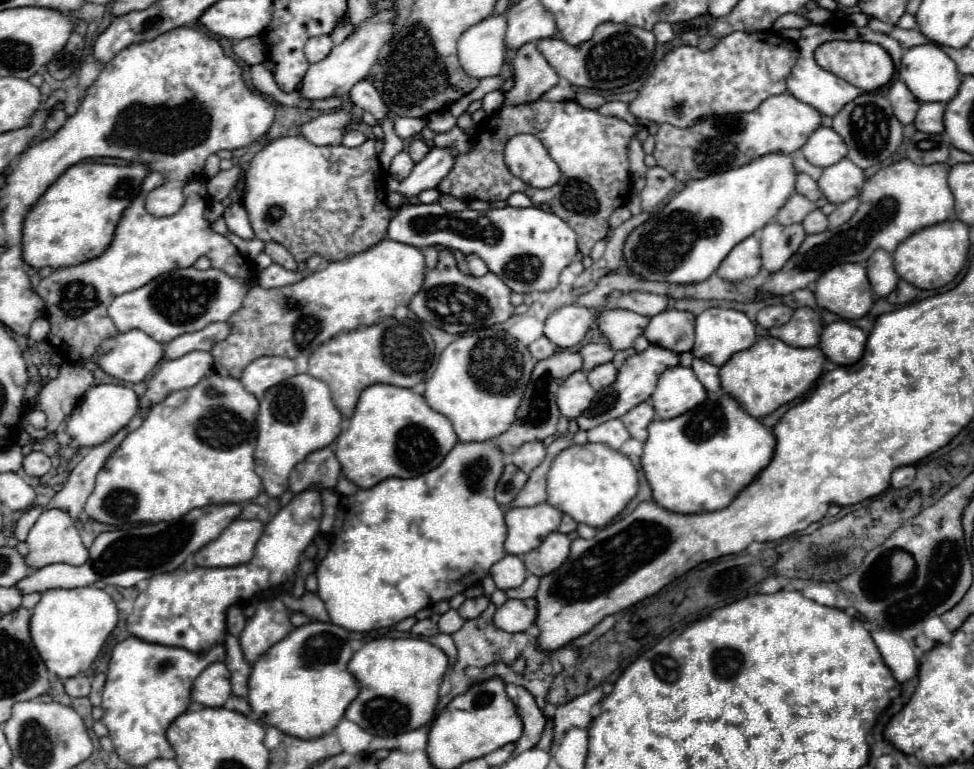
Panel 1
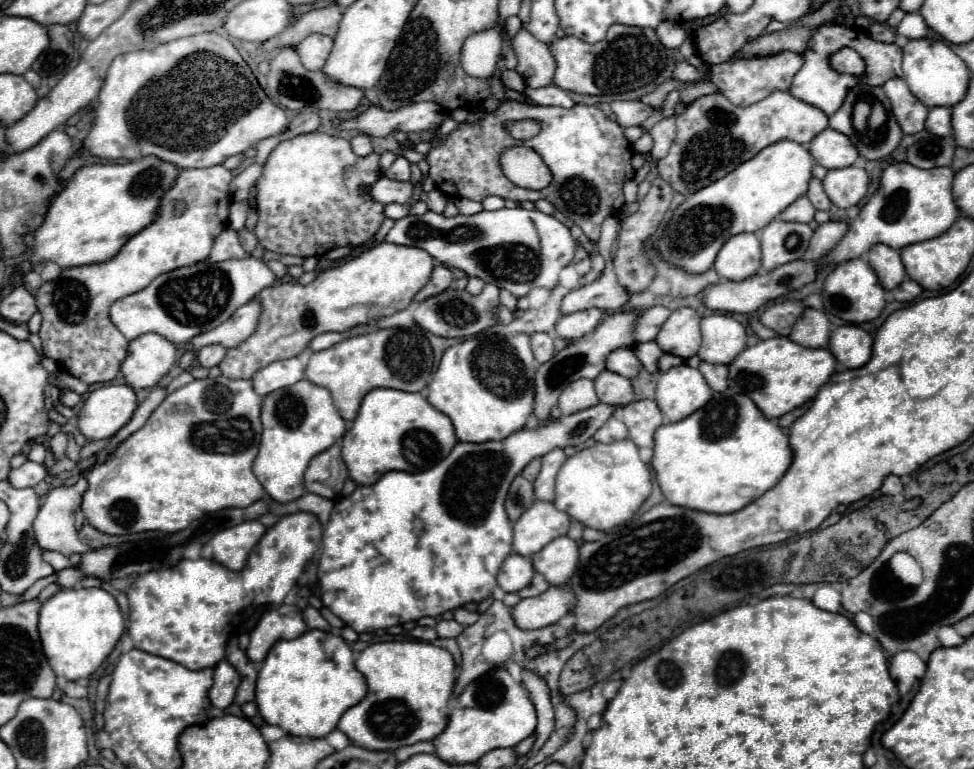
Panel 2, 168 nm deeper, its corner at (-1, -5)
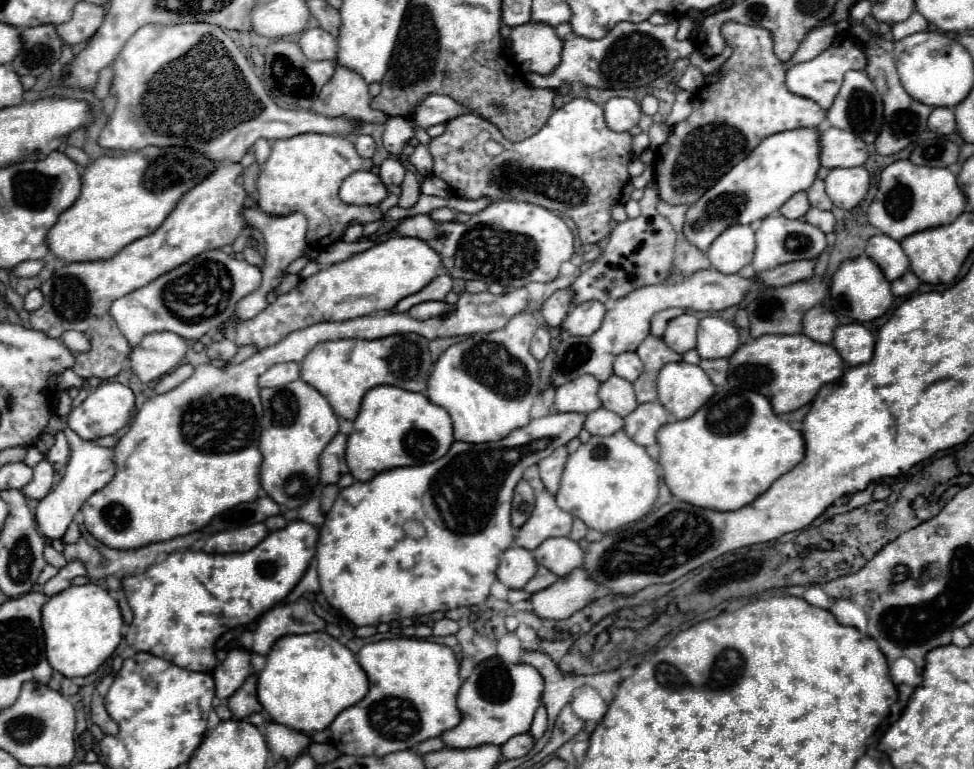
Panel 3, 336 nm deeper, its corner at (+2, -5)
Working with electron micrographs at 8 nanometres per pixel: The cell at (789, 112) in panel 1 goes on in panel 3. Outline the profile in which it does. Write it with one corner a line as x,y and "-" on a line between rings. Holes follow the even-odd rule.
725,22
721,34
733,52
719,68
719,80
705,84
699,90
693,114
673,126
669,140
655,154
657,166
653,162
653,168
659,198
671,206
689,206
697,202
705,190
709,190
737,162
745,160
763,138
793,128
817,128
827,114
817,102
787,90
785,68
773,52
769,30

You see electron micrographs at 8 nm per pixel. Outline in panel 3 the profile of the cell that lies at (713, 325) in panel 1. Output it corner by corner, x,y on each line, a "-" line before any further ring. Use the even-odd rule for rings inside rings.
707,316
699,322
697,352
701,358
729,358
739,348
739,332
733,322

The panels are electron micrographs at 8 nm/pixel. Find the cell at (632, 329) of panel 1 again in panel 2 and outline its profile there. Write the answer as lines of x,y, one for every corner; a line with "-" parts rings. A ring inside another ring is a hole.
654,306
654,308
648,308
644,314
640,314
632,326
632,338
634,338
634,344
640,344
640,342
648,342
648,340
654,340
660,326
664,324
664,320
670,316
670,310
664,308
664,306

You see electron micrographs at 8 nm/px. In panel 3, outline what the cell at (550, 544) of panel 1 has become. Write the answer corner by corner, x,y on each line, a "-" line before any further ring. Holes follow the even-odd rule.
547,538
537,550
533,550
533,558
553,574
565,576
583,564
583,550
571,538

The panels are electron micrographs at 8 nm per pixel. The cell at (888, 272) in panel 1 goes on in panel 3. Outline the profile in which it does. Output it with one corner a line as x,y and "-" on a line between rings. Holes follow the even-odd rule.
875,234
869,238
867,242
867,256
873,258
885,278
889,278
889,282
901,278
907,270
909,270
909,258
905,256
901,244
893,238
889,238
887,234

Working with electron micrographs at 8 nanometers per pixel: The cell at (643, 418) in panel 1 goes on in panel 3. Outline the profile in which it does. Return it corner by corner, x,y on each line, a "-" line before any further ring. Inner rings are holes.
659,402
639,404
629,416
625,416
625,432
637,444
651,446
655,444
657,430
671,420
671,414

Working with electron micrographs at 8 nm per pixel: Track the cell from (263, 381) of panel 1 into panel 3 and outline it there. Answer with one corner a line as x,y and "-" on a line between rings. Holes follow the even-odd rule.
297,362
273,364
273,366
259,378
259,386
261,386
261,388
285,386
285,384
297,380
297,378
299,378
299,364
297,364

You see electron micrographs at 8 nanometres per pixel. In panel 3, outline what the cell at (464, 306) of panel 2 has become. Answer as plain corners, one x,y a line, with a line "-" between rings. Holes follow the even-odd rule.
421,302
421,304
413,306
407,314
417,318
417,320
427,320
427,318
441,316
441,314
447,314
447,312
451,312
451,306
445,304
445,302

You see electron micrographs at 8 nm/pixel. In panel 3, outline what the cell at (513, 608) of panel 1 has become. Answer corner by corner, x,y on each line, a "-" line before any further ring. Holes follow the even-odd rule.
577,568
573,574
559,578
553,586
535,592
531,596
533,612
549,620
569,618
571,614
583,610
597,590
599,584
593,582
583,568

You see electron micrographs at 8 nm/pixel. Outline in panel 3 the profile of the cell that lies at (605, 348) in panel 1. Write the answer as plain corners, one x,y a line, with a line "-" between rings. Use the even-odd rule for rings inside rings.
625,352
625,354
619,354
615,358
613,370
617,376
621,376
629,382
635,382
643,372
643,362
639,360
639,356
635,352

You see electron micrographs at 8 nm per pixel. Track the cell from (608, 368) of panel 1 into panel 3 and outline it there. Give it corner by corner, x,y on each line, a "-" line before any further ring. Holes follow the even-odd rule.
611,376
607,382
599,386
599,400
607,410
619,416
627,416
637,408
633,384
619,376

